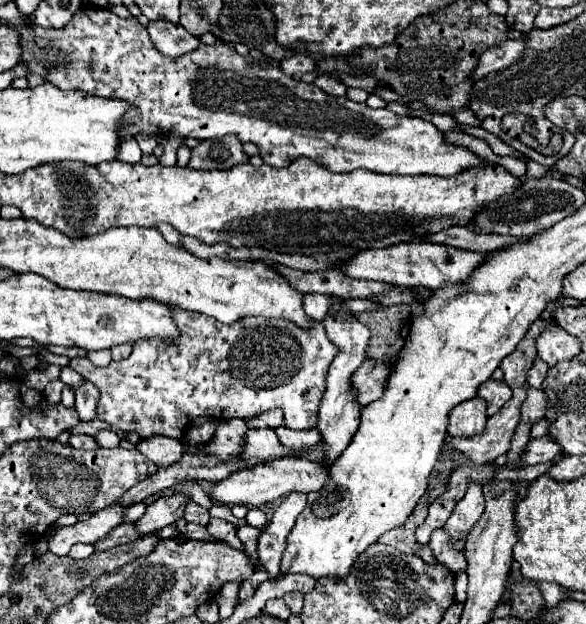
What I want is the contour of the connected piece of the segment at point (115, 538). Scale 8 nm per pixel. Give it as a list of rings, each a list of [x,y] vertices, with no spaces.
[[[123,522],[115,530],[111,530],[107,538],[103,538],[101,542],[95,542],[95,550],[109,550],[117,544],[127,544],[135,538],[143,538],[143,534],[135,530],[135,522]]]

